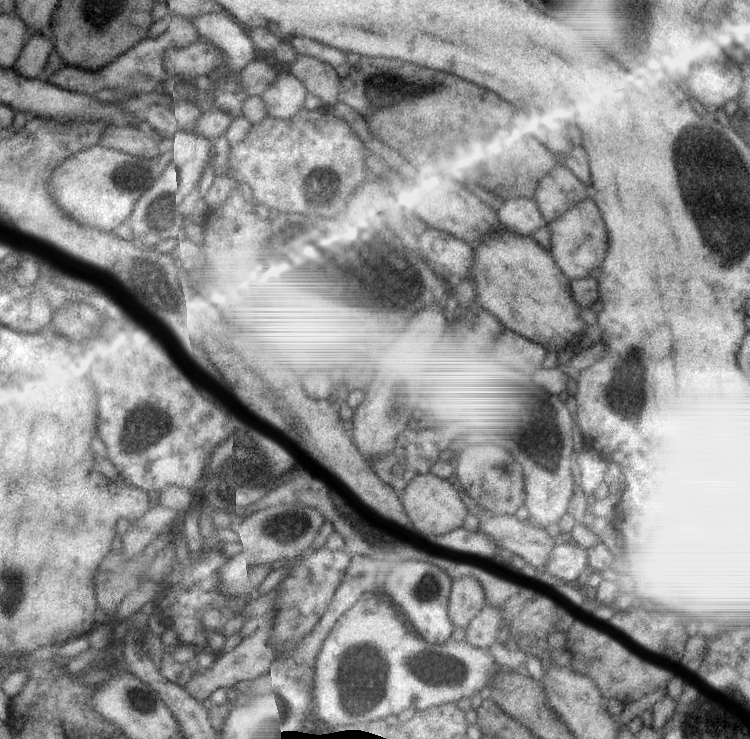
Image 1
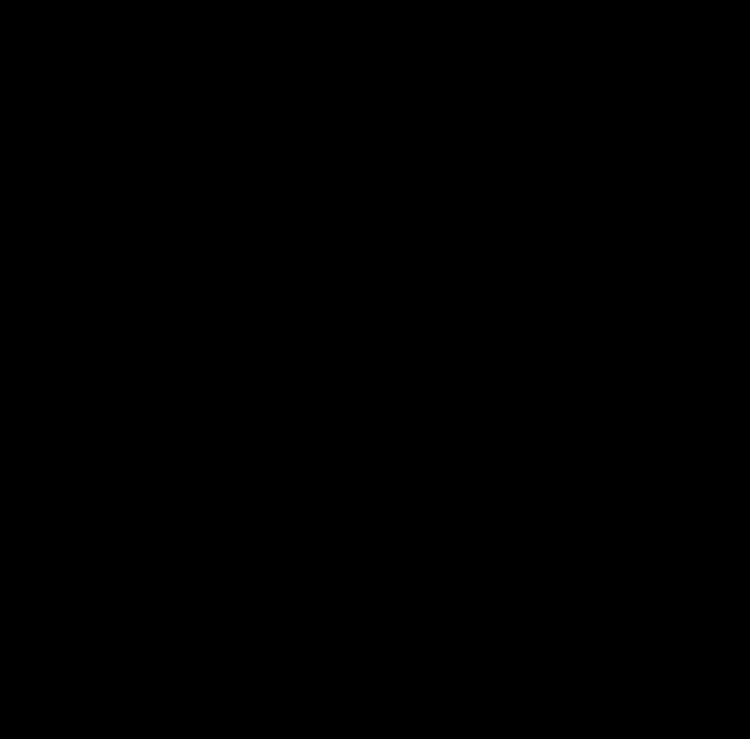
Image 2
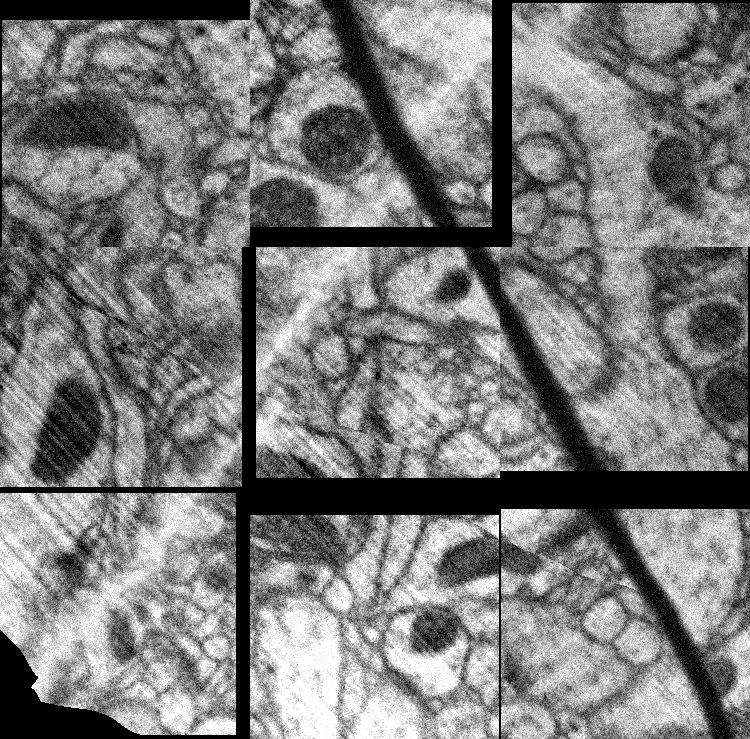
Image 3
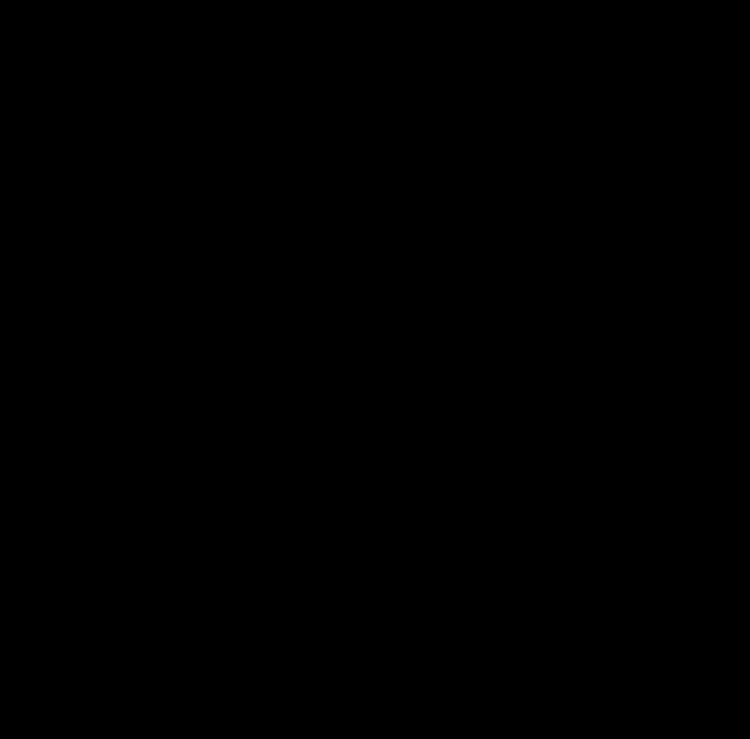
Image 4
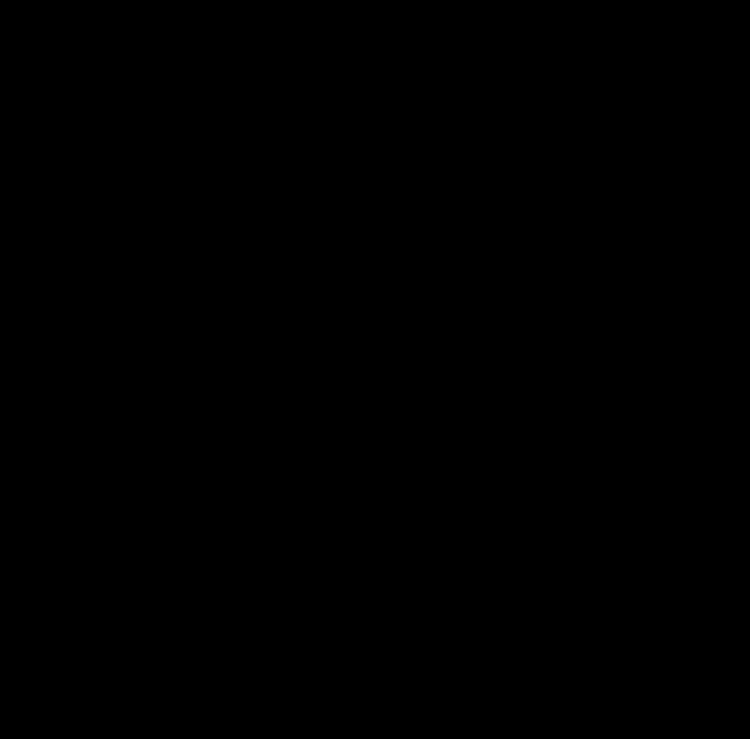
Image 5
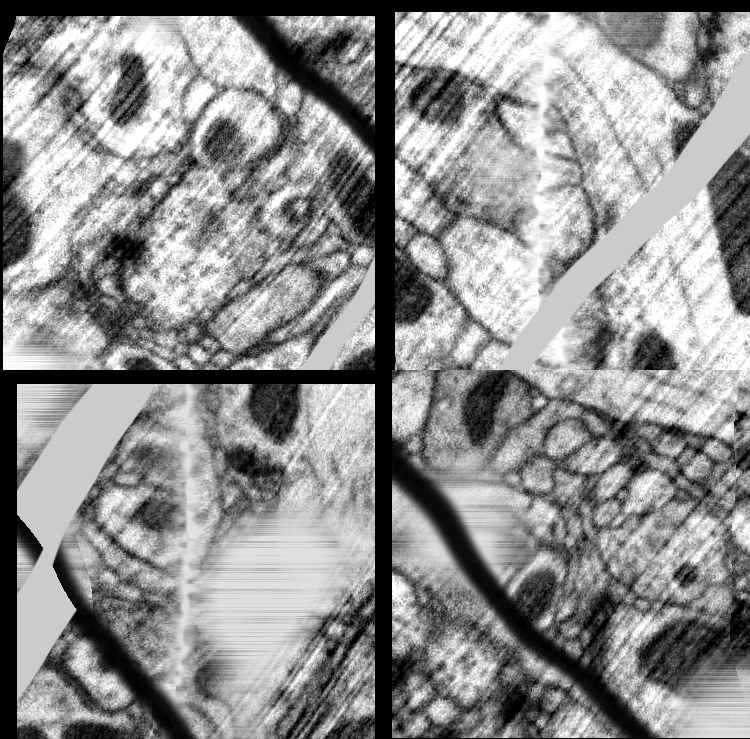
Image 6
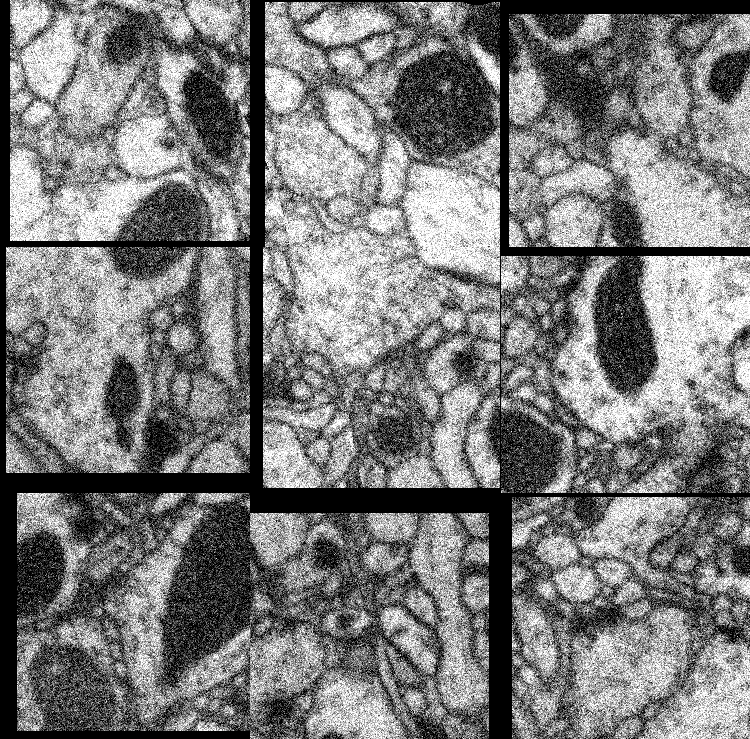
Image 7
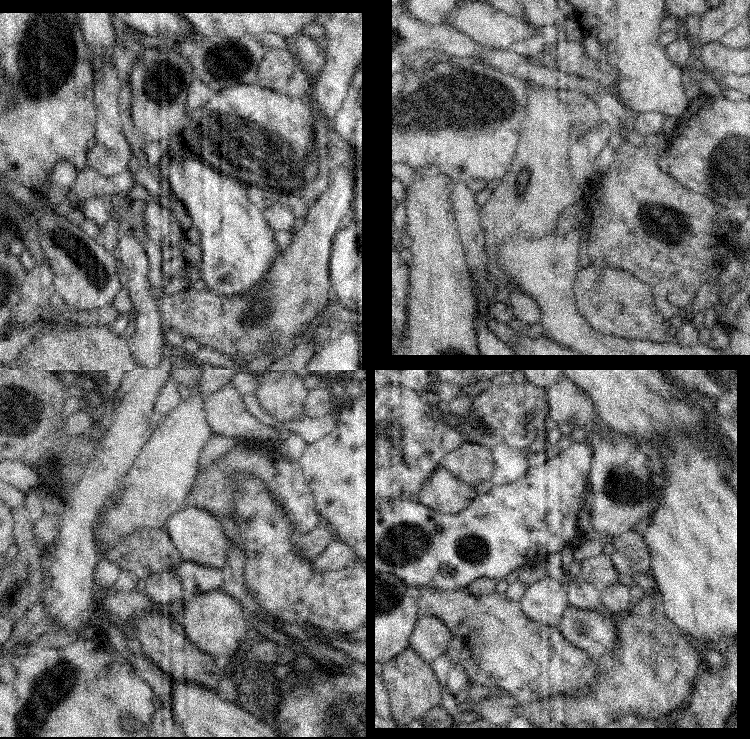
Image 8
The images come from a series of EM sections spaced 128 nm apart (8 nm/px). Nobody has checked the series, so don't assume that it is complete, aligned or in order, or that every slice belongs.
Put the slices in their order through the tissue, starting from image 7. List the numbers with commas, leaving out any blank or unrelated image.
7, 6, 1, 3, 8

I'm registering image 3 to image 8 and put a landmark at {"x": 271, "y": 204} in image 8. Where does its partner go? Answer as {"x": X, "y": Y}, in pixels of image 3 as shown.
{"x": 320, "y": 581}

